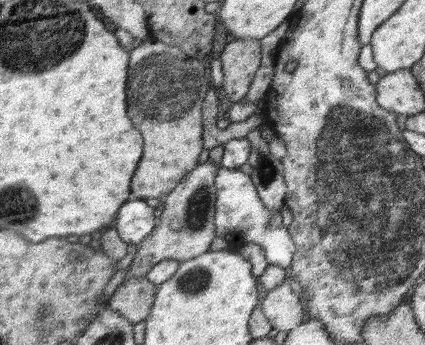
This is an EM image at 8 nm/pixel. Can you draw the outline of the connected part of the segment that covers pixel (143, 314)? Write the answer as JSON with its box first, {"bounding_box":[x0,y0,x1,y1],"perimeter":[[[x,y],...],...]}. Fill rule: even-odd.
{"bounding_box":[109,277,160,324],"perimeter":[[[147,277],[139,281],[129,281],[127,286],[120,285],[109,300],[109,308],[120,312],[135,324],[143,322],[151,314],[160,285]]]}

